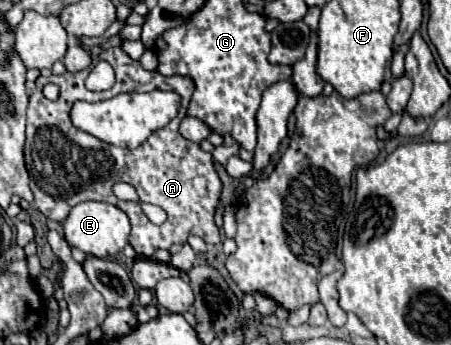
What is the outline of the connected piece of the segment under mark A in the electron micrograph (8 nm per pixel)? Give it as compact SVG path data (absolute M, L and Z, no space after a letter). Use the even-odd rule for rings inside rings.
M121 47L101 51L97 61L107 61L113 67L117 77L115 85L107 91L97 93L85 87L85 79L89 71L93 69L93 65L77 73L65 71L63 75L37 79L37 89L31 93L29 107L27 107L27 141L25 141L25 163L31 175L31 191L35 195L35 205L45 217L63 223L69 211L77 203L83 203L83 201L111 203L119 207L123 213L127 213L131 221L129 245L139 255L145 255L145 257L151 257L157 249L169 249L173 243L183 245L187 243L189 235L197 235L205 243L217 245L221 241L221 233L219 233L219 227L215 225L215 211L219 205L223 183L213 167L211 153L203 151L199 143L187 141L179 133L179 123L187 115L187 105L195 91L193 81L179 75L165 77L157 71L145 71L139 65L139 61L133 61ZM47 83L53 83L59 87L57 101L49 101L43 95L43 87ZM155 89L179 93L183 97L181 111L169 125L155 131L137 149L107 145L99 141L97 137L91 137L89 133L83 133L81 129L75 129L75 125L71 125L69 113L75 101L95 103L101 99L111 99L119 93L129 93L129 91L143 93L143 91L155 91ZM117 181L133 185L139 201L117 199L113 193L113 185ZM141 203L159 205L167 213L167 221L163 225L153 225L143 213Z

